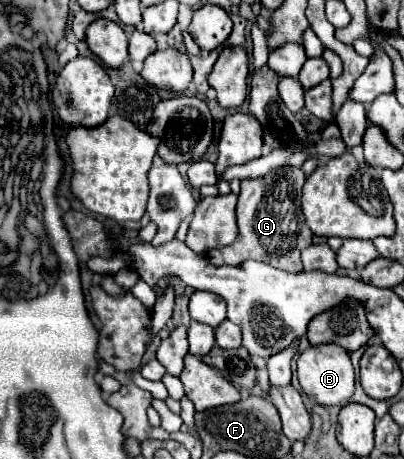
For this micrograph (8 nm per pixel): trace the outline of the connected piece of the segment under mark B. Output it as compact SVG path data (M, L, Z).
M331 343L307 347L297 359L297 377L299 377L299 383L305 391L305 395L311 401L325 405L325 407L349 403L353 389L355 389L355 373L353 373L349 353L343 347L331 345Z

